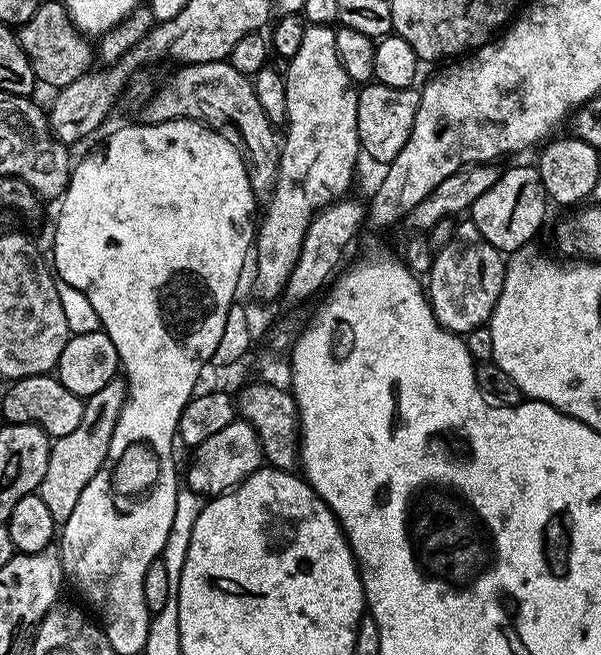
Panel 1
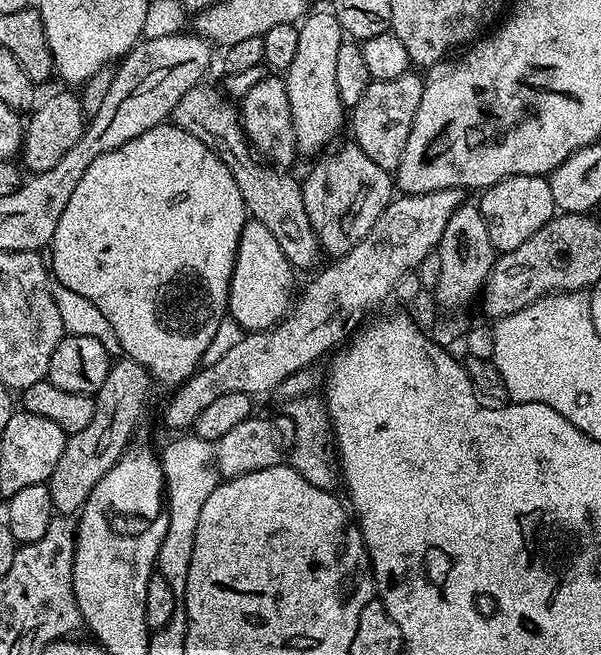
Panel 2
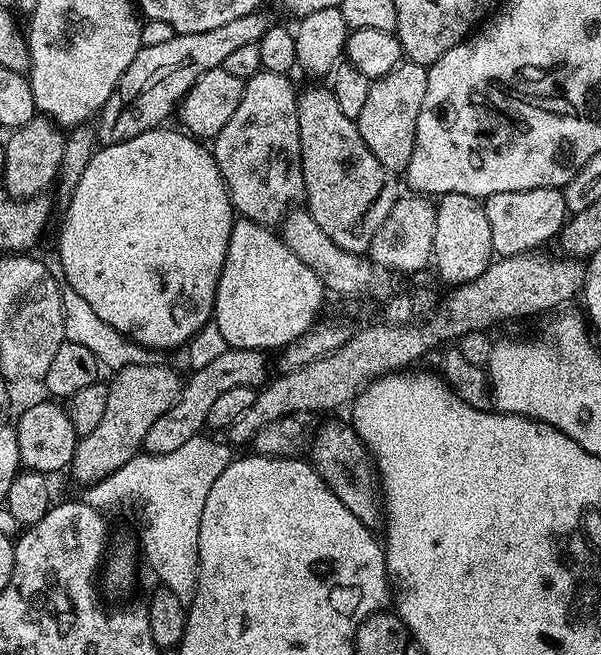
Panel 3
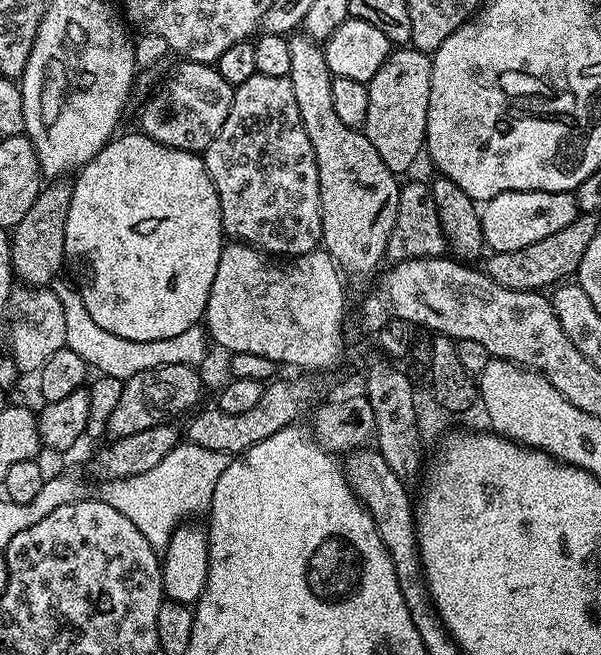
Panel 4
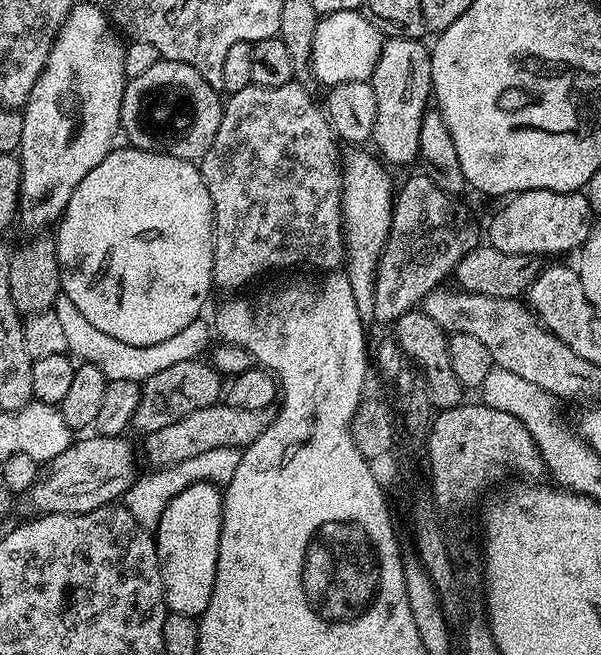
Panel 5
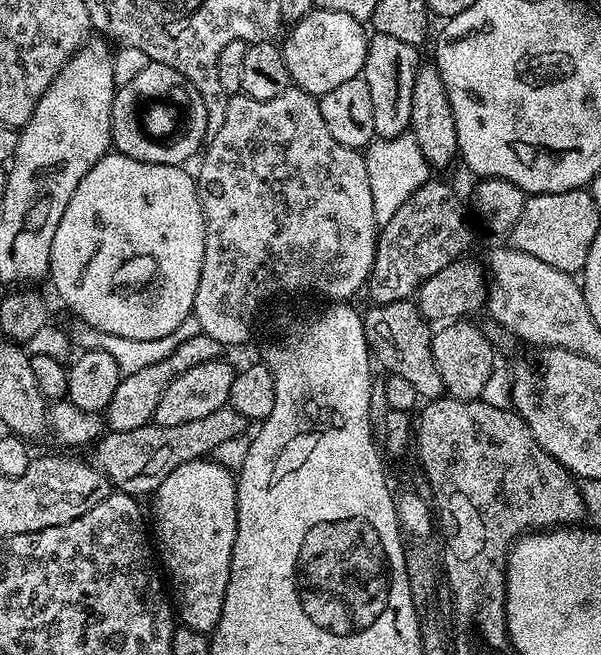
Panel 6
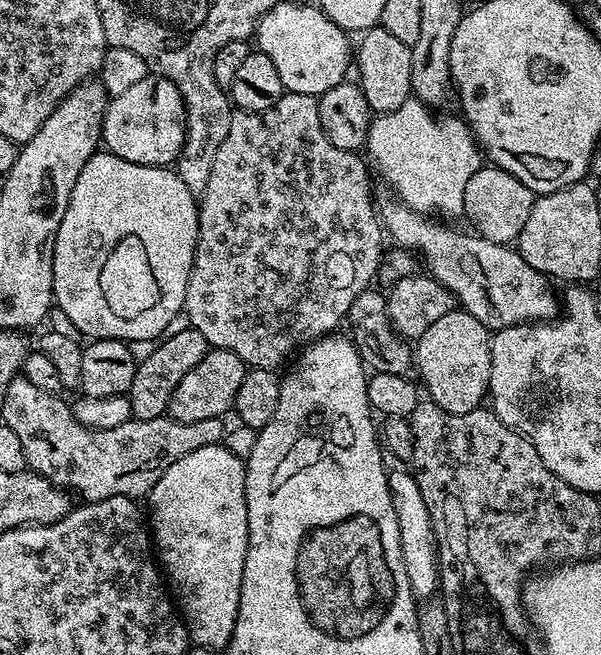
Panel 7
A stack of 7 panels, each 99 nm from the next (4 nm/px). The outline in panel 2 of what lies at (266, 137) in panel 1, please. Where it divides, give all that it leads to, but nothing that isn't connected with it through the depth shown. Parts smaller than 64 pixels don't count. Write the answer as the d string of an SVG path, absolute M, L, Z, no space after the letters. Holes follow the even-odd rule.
M201 82L186 94L182 94L182 98L174 106L170 120L176 127L194 134L210 151L222 157L234 182L238 182L247 215L262 222L262 226L266 226L266 230L274 234L278 246L282 246L282 254L286 254L293 269L315 269L315 264L319 262L320 256L322 257L322 249L314 234L314 226L310 226L310 218L306 218L301 181L292 176L283 176L280 173L283 171L269 166L257 155L244 134L237 105L226 98L219 87L211 88L208 82Z

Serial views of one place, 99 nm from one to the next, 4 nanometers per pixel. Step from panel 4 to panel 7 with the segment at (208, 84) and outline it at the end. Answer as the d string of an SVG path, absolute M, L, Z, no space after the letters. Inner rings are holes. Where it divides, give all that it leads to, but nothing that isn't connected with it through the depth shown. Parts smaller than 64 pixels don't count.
M150 74L137 85L133 85L133 88L126 90L125 93L109 99L107 110L103 116L101 141L107 151L112 152L118 158L125 159L126 162L155 168L169 167L180 156L186 132L187 112L181 92L168 79Z

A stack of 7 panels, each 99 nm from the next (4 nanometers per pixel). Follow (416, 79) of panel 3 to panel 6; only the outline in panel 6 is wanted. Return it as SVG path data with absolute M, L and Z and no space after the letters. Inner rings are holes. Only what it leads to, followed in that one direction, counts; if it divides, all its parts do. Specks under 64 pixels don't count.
M376 32L369 39L362 75L366 86L370 86L377 137L389 140L409 131L412 123L410 110L414 106L414 78L422 63L422 57L416 52L419 52L417 45L401 42L399 38L390 38L390 34Z

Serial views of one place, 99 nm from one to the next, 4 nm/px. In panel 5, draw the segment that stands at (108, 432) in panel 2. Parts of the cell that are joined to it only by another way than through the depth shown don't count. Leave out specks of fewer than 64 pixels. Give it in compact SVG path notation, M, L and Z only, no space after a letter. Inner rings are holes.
M203 359L177 362L176 365L169 366L166 370L160 371L159 374L154 374L154 378L140 384L140 401L131 427L137 428L140 434L147 434L154 430L162 430L162 426L171 426L174 422L178 422L178 418L186 418L186 414L192 413L193 410L202 410L202 406L219 404L222 400L222 384L220 388L220 383L222 383L220 373L212 367L211 363L205 362Z

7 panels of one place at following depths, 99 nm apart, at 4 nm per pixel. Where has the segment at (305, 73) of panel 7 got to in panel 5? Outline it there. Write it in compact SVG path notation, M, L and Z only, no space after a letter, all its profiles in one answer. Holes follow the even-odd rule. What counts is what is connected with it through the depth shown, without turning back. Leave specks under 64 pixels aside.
M342 10L329 16L320 16L316 22L312 42L311 75L317 76L324 86L342 82L371 81L385 39L386 37L377 28L370 26L363 11Z

